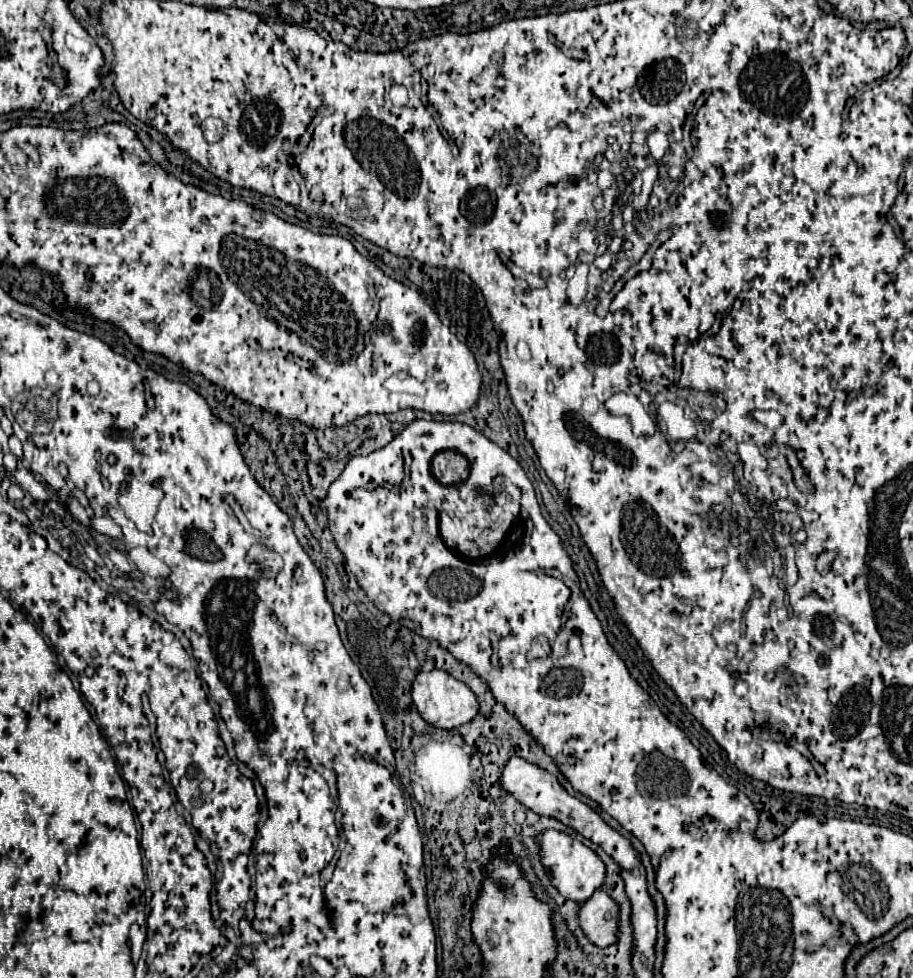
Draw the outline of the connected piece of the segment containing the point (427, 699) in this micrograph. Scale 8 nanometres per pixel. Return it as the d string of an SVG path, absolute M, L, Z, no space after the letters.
M439 669L417 673L413 683L413 703L417 705L417 711L427 723L441 729L457 729L469 723L479 713L479 701L475 699L475 693L463 681Z

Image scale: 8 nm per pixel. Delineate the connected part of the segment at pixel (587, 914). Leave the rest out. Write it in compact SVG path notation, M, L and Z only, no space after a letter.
M603 889L581 905L579 925L597 947L609 947L615 943L615 931L619 931L619 903L611 899Z

